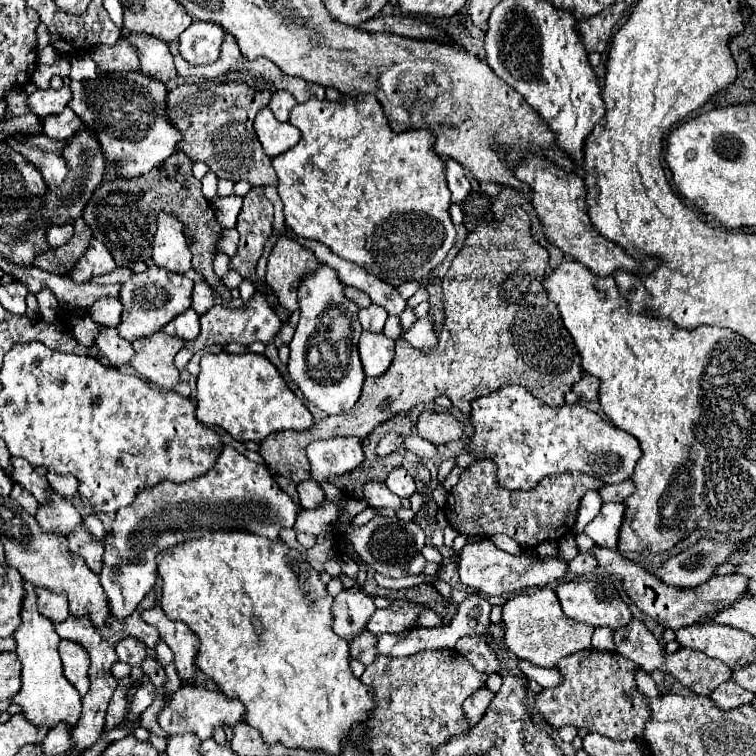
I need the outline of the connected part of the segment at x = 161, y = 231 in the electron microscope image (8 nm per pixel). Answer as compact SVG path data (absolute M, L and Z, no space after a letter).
M159 213L153 241L153 261L171 273L187 273L191 269L191 251L183 235L183 223L173 213Z

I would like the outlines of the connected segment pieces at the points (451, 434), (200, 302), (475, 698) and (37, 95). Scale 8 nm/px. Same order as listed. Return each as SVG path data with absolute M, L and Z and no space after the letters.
M423 413L417 421L417 435L431 441L433 445L445 445L461 439L465 425L451 413Z
M205 279L201 281L195 281L195 289L193 289L193 309L201 315L203 311L207 311L207 307L211 309L211 305L215 303L215 297L213 297L213 289L209 287L209 283Z
M483 687L483 689L479 689L479 691L475 691L463 705L465 705L465 713L467 713L467 719L471 721L471 725L475 725L475 723L479 723L481 721L481 717L483 717L483 713L487 711L487 705L491 703L491 699L495 697L495 693L491 691L491 689L487 689L487 687Z
M69 87L37 89L33 95L27 97L27 105L33 115L45 119L49 115L59 115L67 107L69 99L71 99Z

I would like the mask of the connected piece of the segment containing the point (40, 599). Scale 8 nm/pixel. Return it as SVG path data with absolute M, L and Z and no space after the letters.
M37 589L37 605L39 605L39 613L51 619L53 623L65 621L69 617L67 599L59 593L51 593L49 589Z

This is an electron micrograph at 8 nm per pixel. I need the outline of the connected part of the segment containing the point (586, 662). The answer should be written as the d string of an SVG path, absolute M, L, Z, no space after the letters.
M587 649L565 657L559 663L565 679L559 687L543 689L537 699L535 707L543 713L551 727L559 729L563 725L587 727L593 733L607 735L611 739L637 739L641 737L643 725L649 717L647 699L637 691L633 671L637 665L627 661L623 655L613 655L597 649Z

